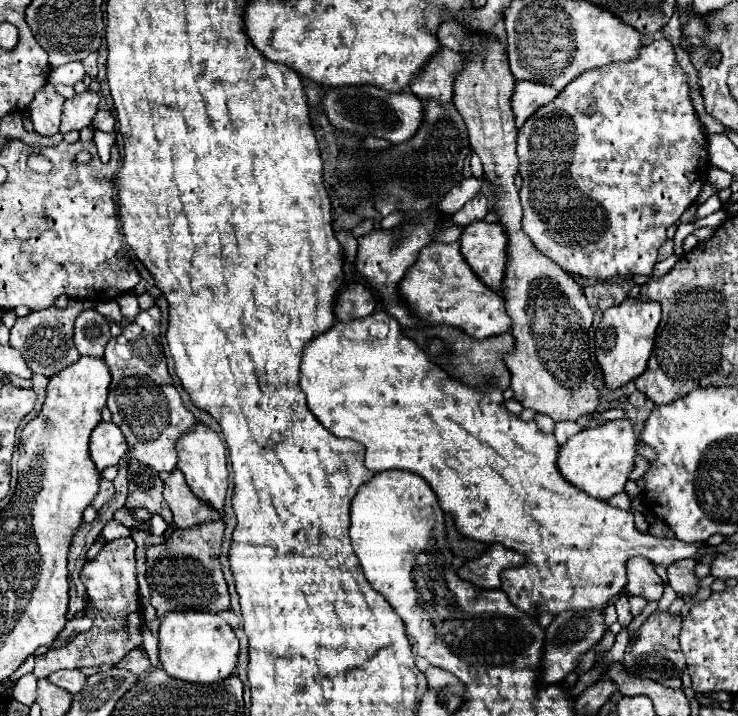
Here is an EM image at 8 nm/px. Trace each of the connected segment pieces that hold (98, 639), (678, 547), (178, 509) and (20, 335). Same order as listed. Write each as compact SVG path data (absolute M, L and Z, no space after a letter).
M118 538L112 542L106 542L104 548L100 550L100 554L92 560L86 562L82 572L80 572L80 580L86 586L86 594L88 594L88 604L84 614L88 618L92 618L94 626L88 632L78 634L70 644L56 648L56 650L48 650L46 652L46 662L36 662L34 674L36 678L46 678L52 672L60 670L60 668L84 668L84 666L100 666L100 664L110 664L116 666L132 648L138 648L142 644L142 606L138 602L138 582L136 582L136 544L132 538Z
M378 308L372 316L362 318L362 320L350 320L350 322L340 322L336 320L334 326L330 330L326 330L324 334L316 336L316 340L312 338L312 342L306 344L304 352L302 352L302 364L300 364L300 388L306 394L306 404L310 408L310 412L316 416L316 420L330 430L334 436L340 438L352 438L356 442L360 442L366 448L366 456L364 456L364 466L372 472L384 472L384 470L408 470L414 474L420 474L430 488L436 492L440 506L444 508L444 512L450 512L456 520L456 528L460 534L472 538L472 540L480 540L484 544L502 544L504 548L516 550L520 554L526 556L526 564L522 568L512 568L512 570L504 570L502 572L502 590L508 594L508 600L512 600L512 604L516 604L520 610L532 614L532 616L540 616L542 612L550 612L550 614L560 614L562 610L572 610L572 608L604 608L604 604L614 598L616 594L620 594L624 590L626 584L626 564L630 558L634 556L644 556L648 558L654 566L672 566L674 562L682 560L682 558L692 558L696 552L700 552L702 548L708 548L708 544L702 542L680 542L678 538L660 538L654 536L650 532L640 532L634 524L634 516L630 510L620 510L610 506L604 500L592 498L586 492L582 492L580 488L576 488L574 484L570 484L560 470L556 468L556 460L558 460L558 442L554 438L554 434L542 434L536 426L536 422L524 422L520 420L516 414L510 414L504 408L504 400L502 400L502 392L496 388L488 388L488 392L482 390L472 390L470 386L450 378L442 368L438 368L428 356L426 352L414 342L410 340L398 326L398 322L388 316L382 308Z
M176 470L170 474L170 478L164 484L164 500L168 502L174 514L176 528L192 528L192 526L222 518L216 508L212 508L208 502L194 496L182 472L176 472Z
M70 300L68 308L58 310L58 308L44 308L44 310L36 310L30 312L24 318L18 318L14 328L10 330L10 346L14 350L18 350L28 368L36 374L44 374L44 376L54 376L60 370L64 370L64 364L74 364L80 354L72 342L72 328L74 328L74 320L78 316L80 310L88 310L94 308L94 302L90 300Z

